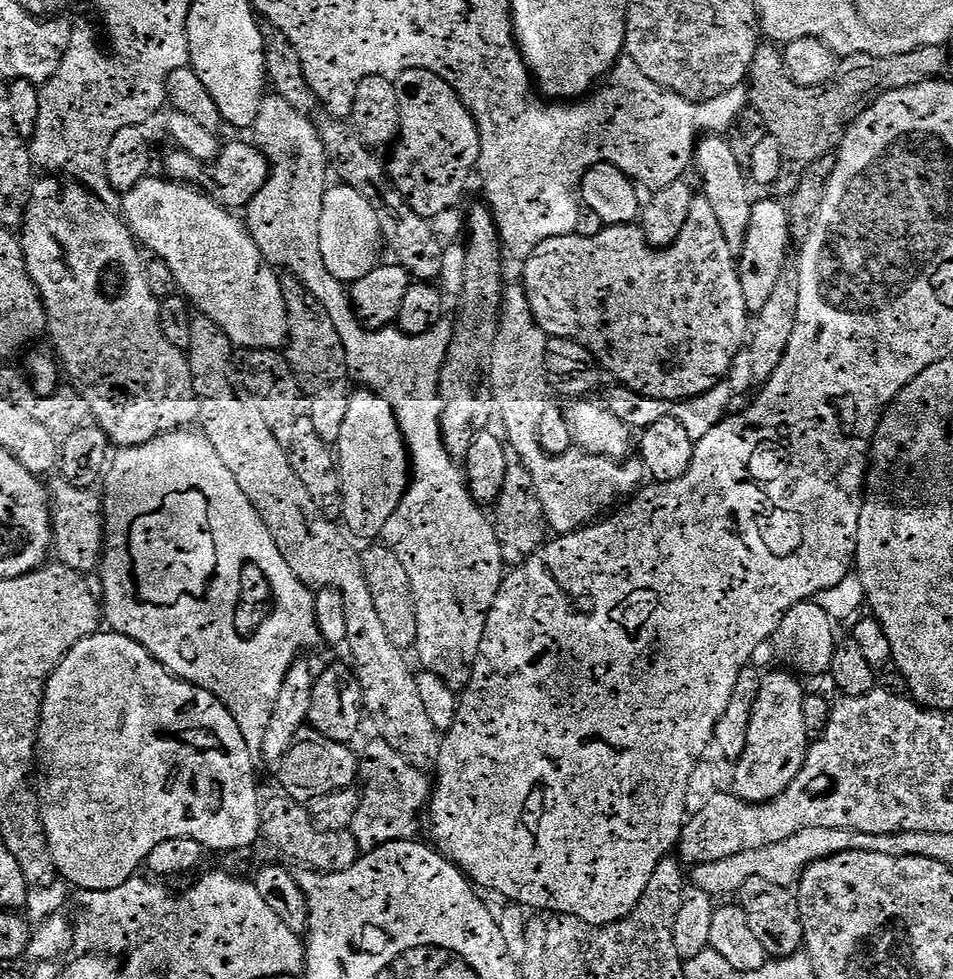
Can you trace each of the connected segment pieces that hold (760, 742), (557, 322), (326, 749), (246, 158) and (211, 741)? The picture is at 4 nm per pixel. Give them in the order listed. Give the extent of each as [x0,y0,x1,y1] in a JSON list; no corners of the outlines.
[[735,671,810,804],[524,195,750,402],[280,734,362,806],[163,144,270,210],[36,630,262,893]]

